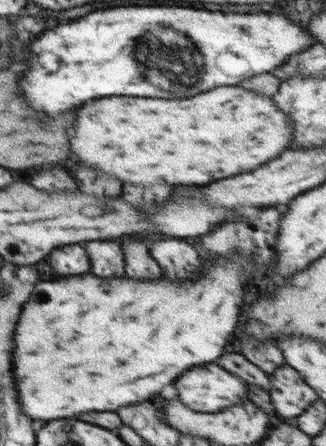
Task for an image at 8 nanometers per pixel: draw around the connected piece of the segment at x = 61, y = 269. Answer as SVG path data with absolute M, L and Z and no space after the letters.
M80 245L58 247L50 253L50 265L60 277L90 273L90 259Z

